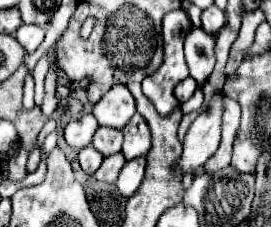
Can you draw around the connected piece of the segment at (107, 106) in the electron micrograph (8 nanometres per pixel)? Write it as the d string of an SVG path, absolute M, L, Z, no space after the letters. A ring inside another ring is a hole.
M116 85L110 89L96 105L94 105L94 117L98 119L98 125L122 129L130 117L136 113L134 97L124 85Z

